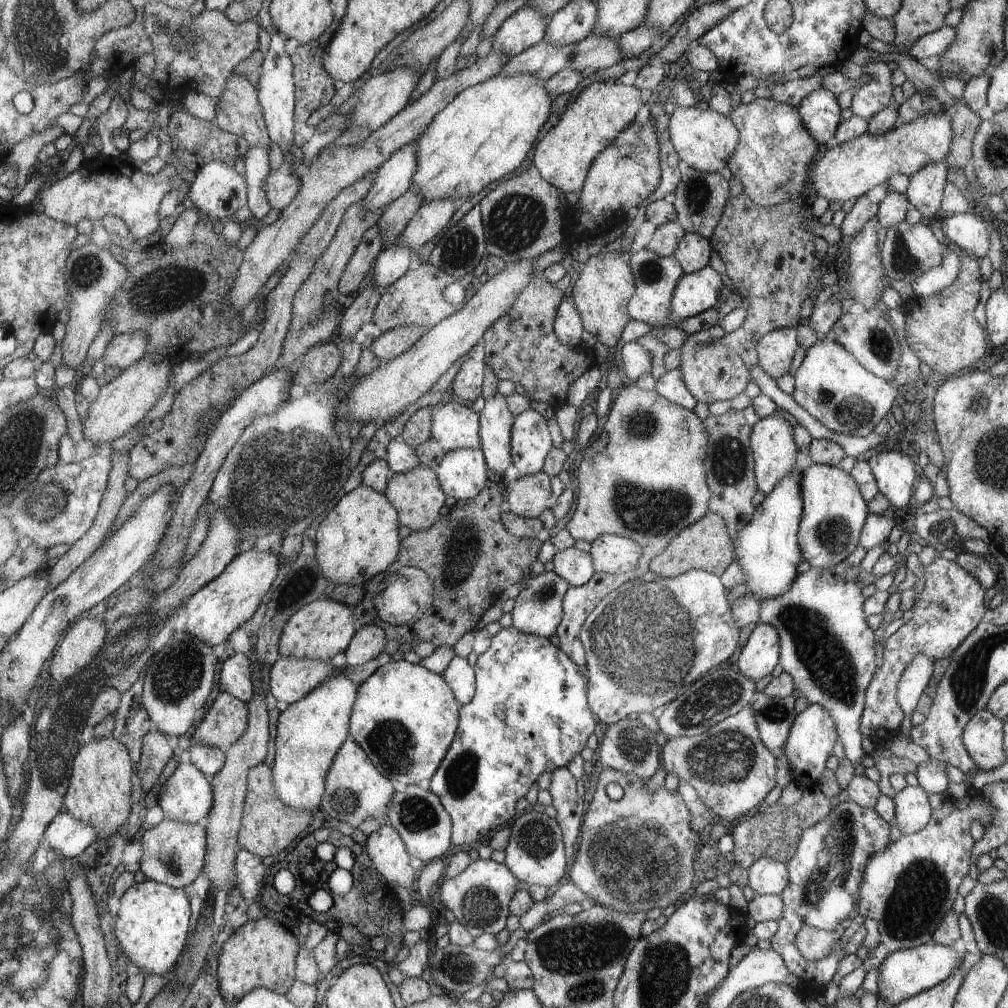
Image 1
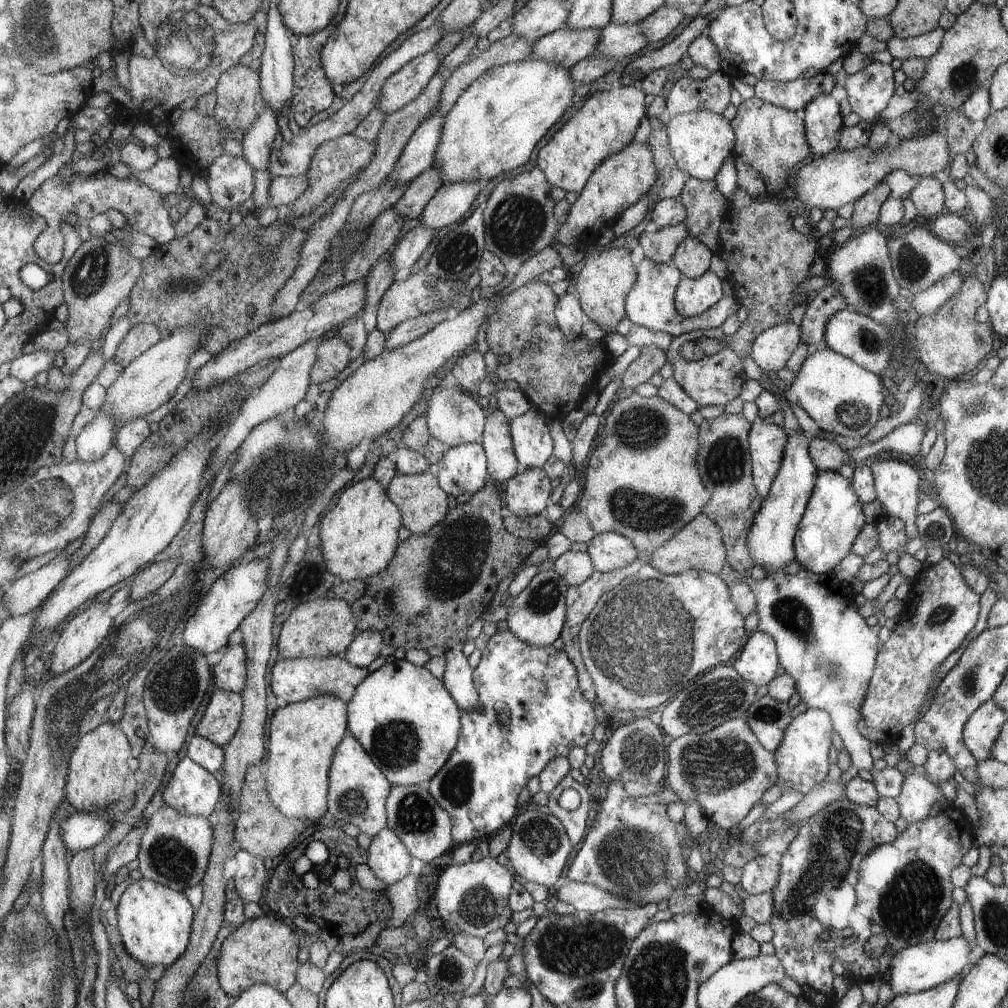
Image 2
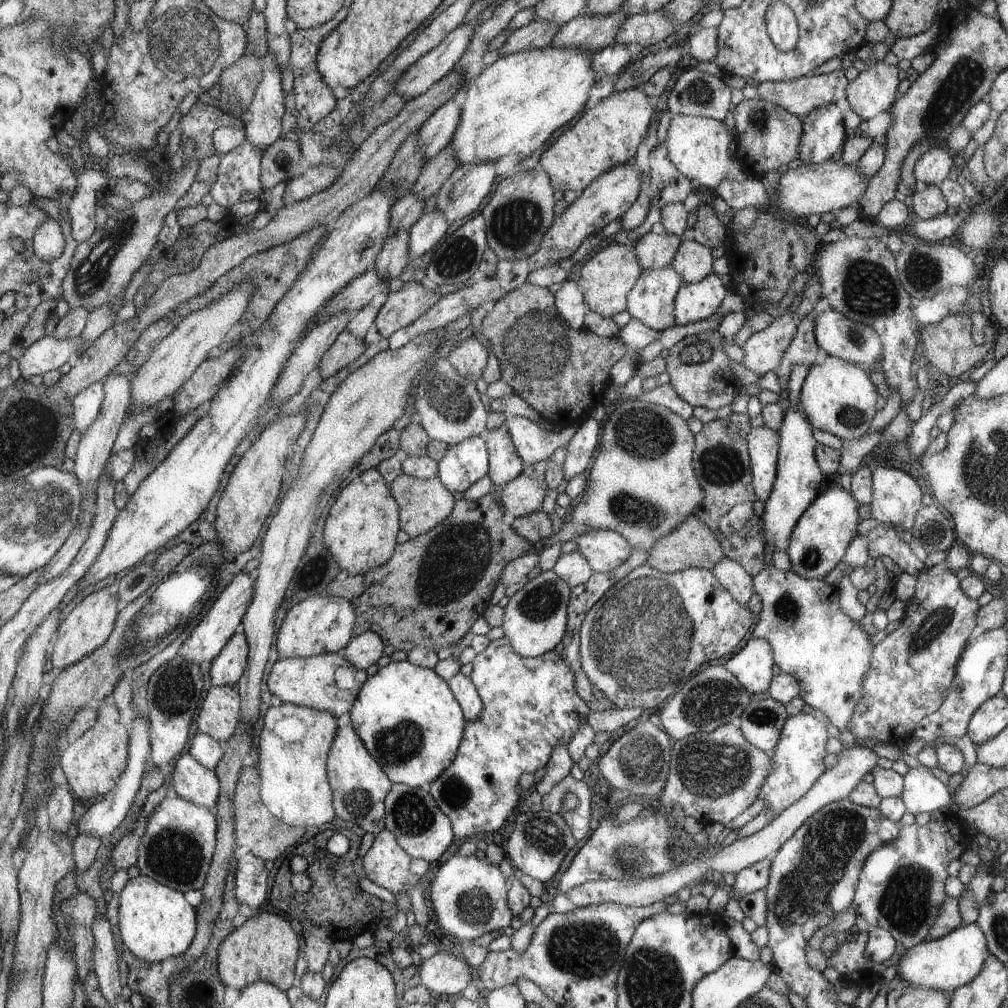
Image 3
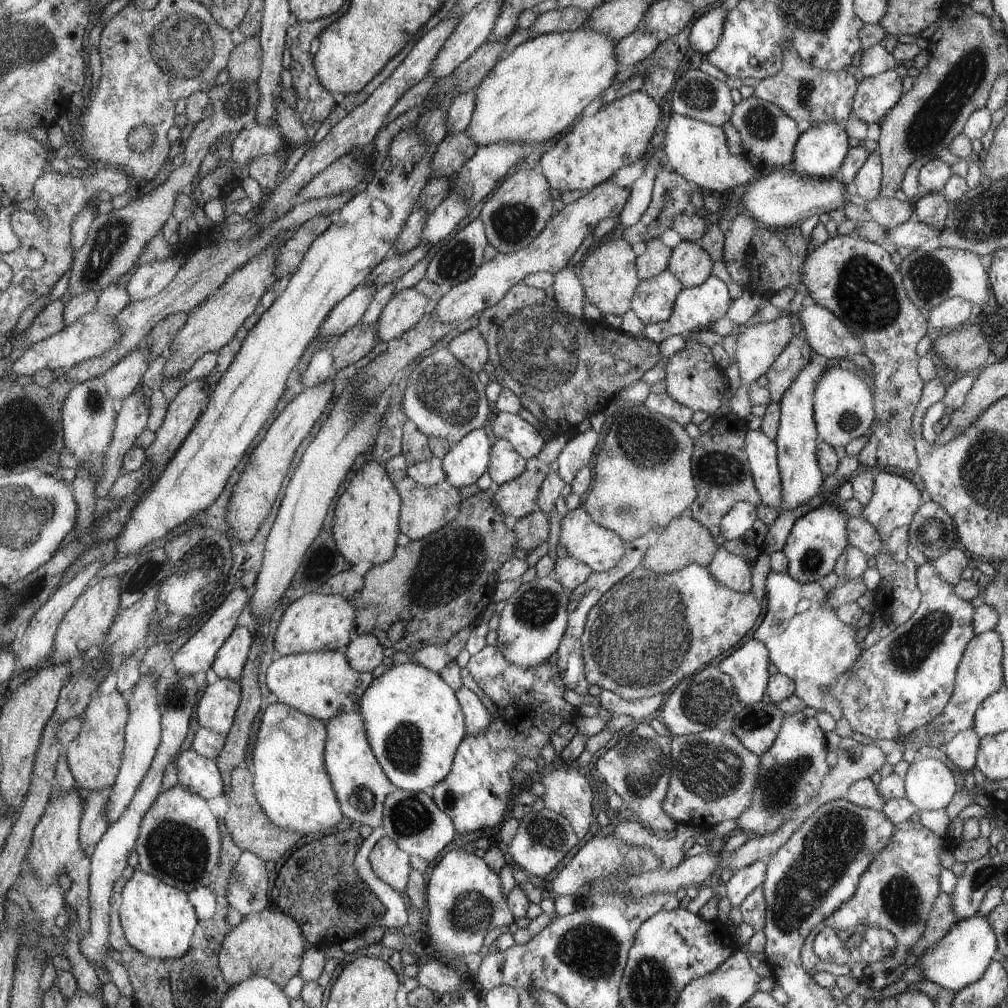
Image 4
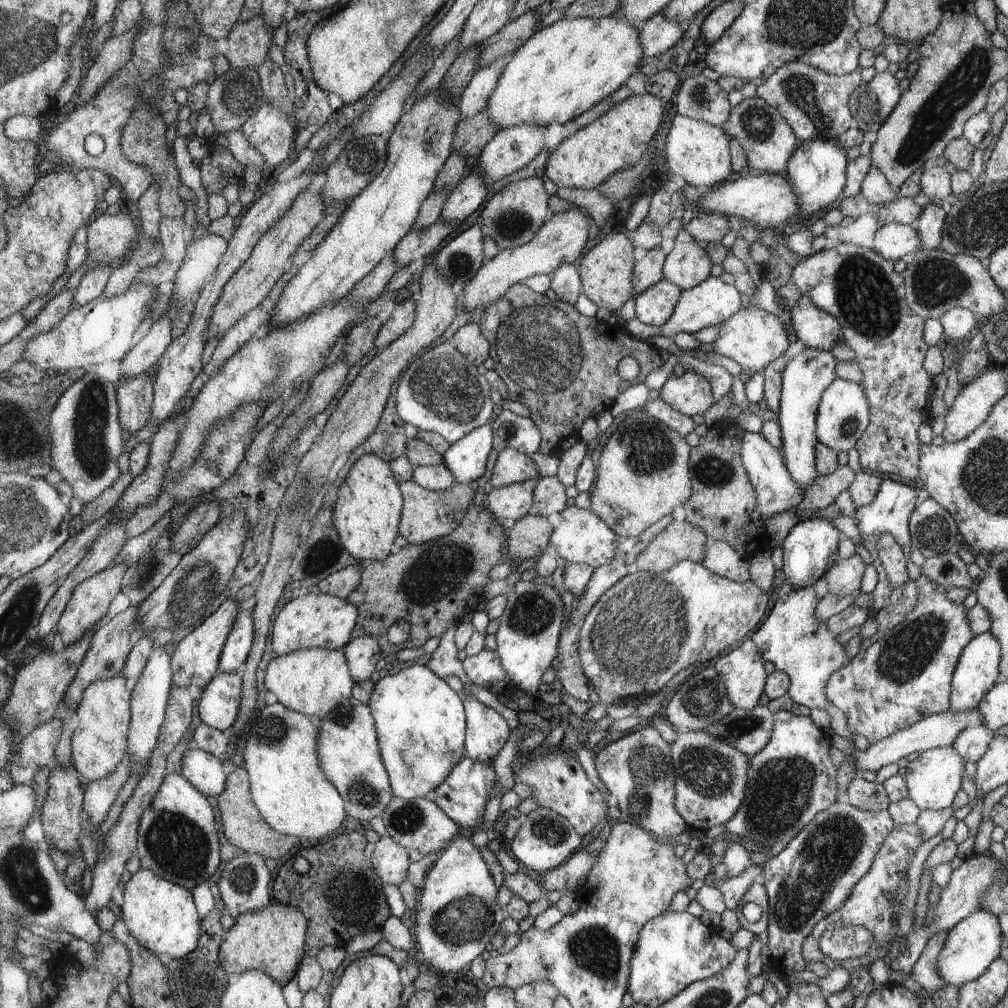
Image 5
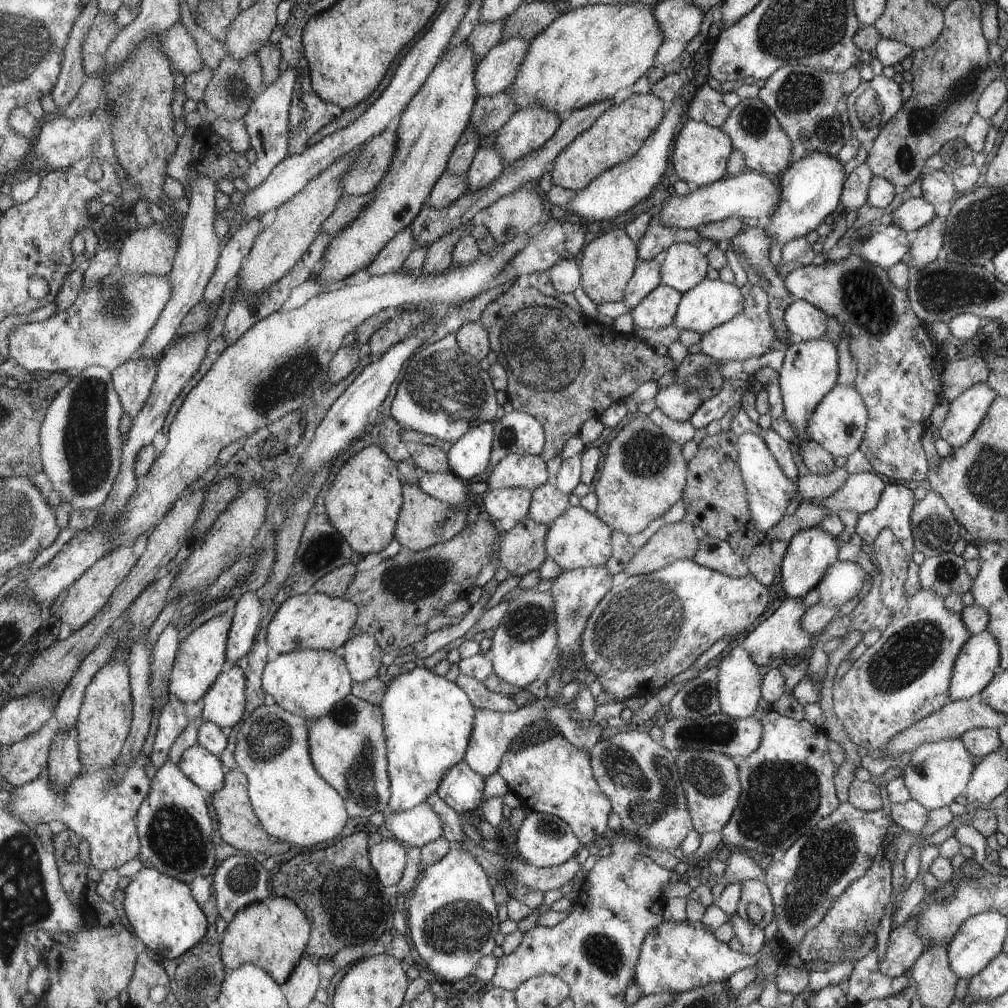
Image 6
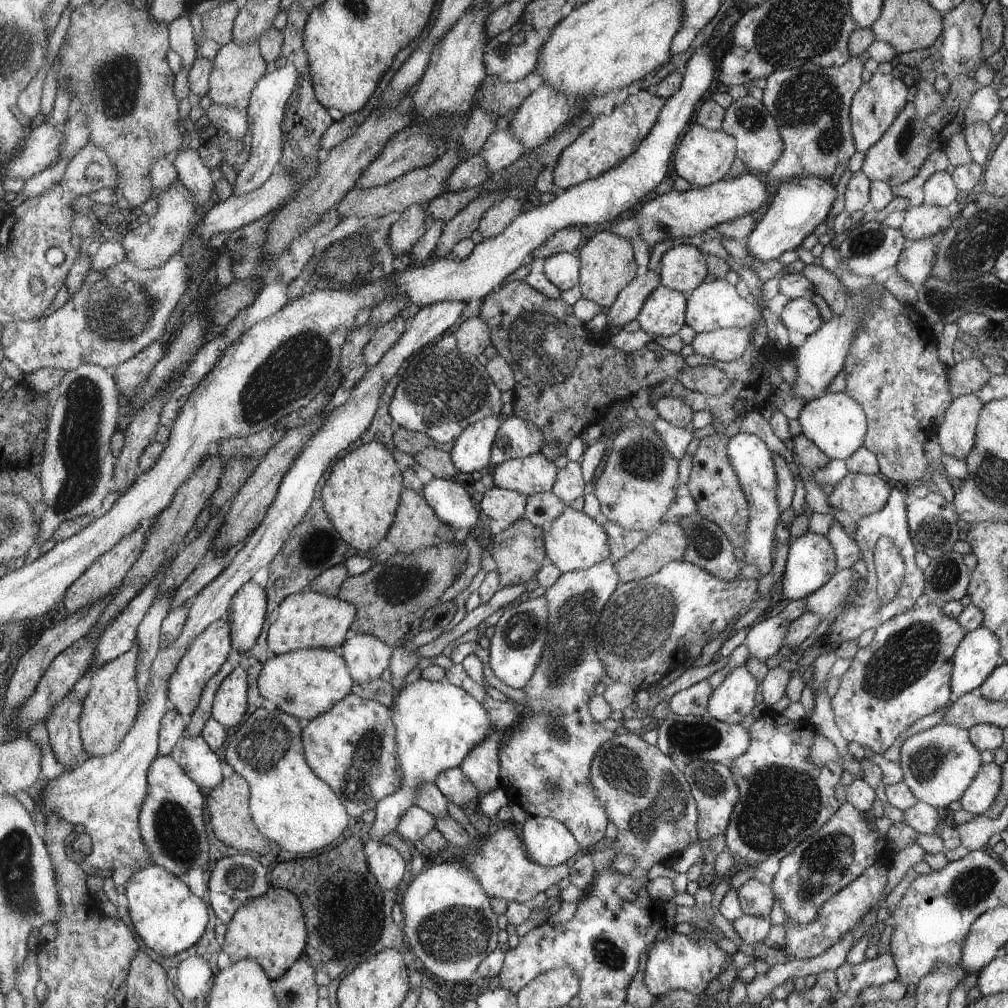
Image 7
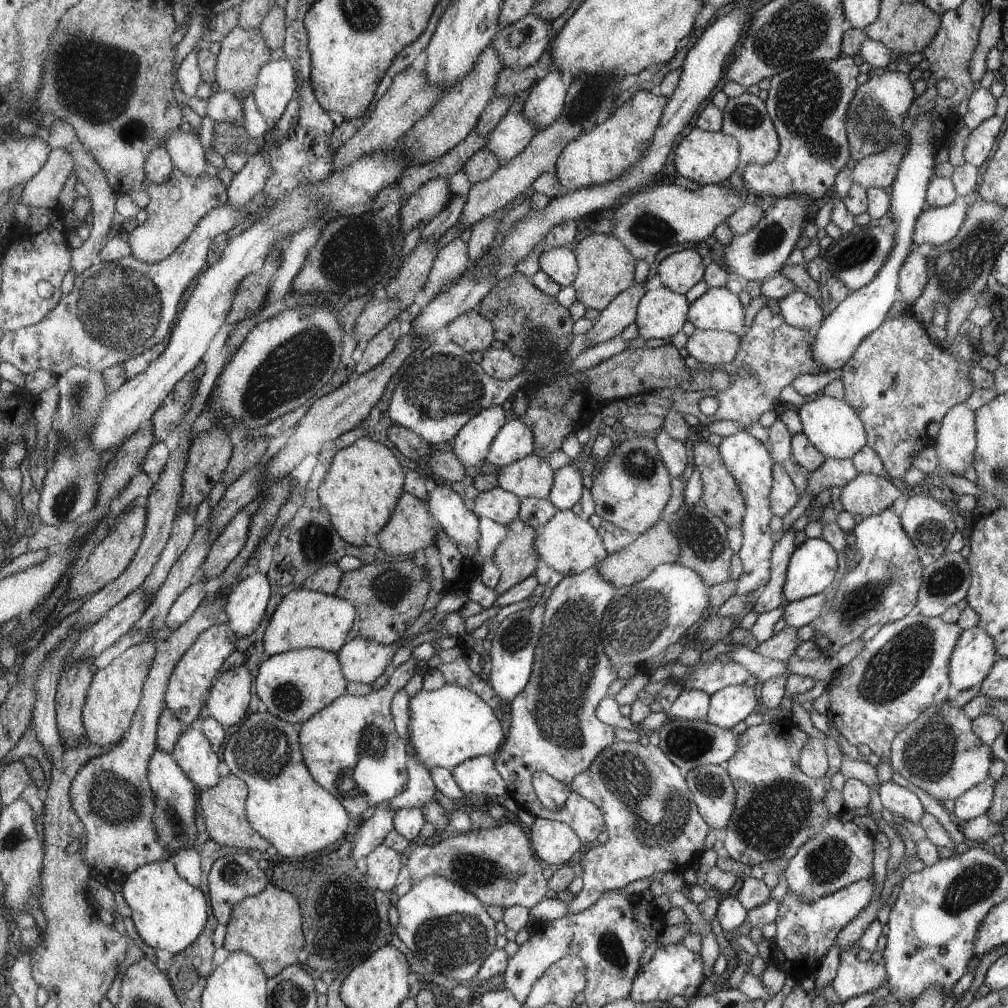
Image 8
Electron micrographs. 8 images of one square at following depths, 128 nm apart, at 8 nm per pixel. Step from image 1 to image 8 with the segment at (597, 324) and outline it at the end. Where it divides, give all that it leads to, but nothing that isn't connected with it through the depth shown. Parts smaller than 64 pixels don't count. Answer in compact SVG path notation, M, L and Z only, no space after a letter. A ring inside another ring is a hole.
M593 233L583 239L575 250L579 273L572 284L577 293L577 300L587 308L604 311L616 295L634 284L635 256L616 235Z

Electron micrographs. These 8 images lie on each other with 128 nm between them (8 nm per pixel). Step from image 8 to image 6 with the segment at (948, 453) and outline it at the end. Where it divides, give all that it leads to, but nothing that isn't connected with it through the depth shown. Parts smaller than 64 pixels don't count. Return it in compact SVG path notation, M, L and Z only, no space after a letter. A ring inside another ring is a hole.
M987 382L975 384L959 394L949 402L949 412L944 416L944 424L940 428L941 438L954 449L964 446L984 420L984 416L996 397L997 394L988 386Z

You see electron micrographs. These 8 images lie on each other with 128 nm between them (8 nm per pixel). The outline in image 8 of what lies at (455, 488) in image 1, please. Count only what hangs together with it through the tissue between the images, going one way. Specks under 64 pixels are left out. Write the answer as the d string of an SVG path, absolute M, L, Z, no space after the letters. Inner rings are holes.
M502 407L485 409L459 432L449 448L465 466L480 470L487 459L488 448L491 448L490 442L495 441L505 423Z

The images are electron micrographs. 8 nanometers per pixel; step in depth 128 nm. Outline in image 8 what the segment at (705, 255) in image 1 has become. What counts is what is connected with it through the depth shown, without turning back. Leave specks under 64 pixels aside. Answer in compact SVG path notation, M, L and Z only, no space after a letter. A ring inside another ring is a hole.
M696 248L675 252L658 265L662 286L685 295L704 276L704 264Z

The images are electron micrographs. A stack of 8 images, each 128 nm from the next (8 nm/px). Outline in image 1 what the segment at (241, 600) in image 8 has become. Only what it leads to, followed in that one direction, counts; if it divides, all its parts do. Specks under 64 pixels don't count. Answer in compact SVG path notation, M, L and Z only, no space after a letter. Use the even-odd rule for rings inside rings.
M244 653L228 658L220 669L219 690L248 704L255 695L252 663Z

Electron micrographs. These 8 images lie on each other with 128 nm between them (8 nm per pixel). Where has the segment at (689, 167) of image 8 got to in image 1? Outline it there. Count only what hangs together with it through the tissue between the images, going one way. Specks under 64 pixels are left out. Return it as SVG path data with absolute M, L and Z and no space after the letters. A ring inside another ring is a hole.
M674 107L669 120L669 137L681 160L702 172L720 172L727 166L736 147L742 141L742 133L730 116L712 109Z

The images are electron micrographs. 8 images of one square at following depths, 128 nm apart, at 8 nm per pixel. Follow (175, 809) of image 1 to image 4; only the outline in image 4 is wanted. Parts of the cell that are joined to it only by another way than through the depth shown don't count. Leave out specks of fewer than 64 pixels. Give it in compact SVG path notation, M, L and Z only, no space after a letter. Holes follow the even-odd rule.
M189 749L181 752L172 766L177 770L178 784L188 792L204 800L224 794L223 775L216 761Z

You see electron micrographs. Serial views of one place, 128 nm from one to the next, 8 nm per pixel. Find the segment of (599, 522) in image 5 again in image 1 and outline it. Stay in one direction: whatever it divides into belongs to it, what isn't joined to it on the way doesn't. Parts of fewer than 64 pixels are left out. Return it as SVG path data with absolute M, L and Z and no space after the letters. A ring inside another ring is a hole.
M602 535L591 542L589 553L594 558L596 571L621 575L622 573L630 572L632 568L637 569L638 560L642 556L643 548L636 541L630 540L628 537Z

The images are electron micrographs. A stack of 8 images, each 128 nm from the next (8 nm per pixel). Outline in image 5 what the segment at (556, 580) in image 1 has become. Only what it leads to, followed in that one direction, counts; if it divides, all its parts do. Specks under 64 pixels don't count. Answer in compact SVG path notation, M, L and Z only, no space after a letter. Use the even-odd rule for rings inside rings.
M507 579L492 580L487 584L486 593L489 597L506 594L507 606L498 619L495 650L516 688L529 696L536 696L542 674L556 658L558 638L566 620L564 602L554 586L534 581L520 581L511 585Z

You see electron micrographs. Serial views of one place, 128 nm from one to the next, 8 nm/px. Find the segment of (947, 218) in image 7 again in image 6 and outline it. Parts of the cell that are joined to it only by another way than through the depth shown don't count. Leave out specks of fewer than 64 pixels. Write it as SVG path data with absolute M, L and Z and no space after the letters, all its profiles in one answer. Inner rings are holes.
M914 197L903 202L895 211L891 212L892 223L907 232L918 230L929 223L935 216L934 205L923 197Z

